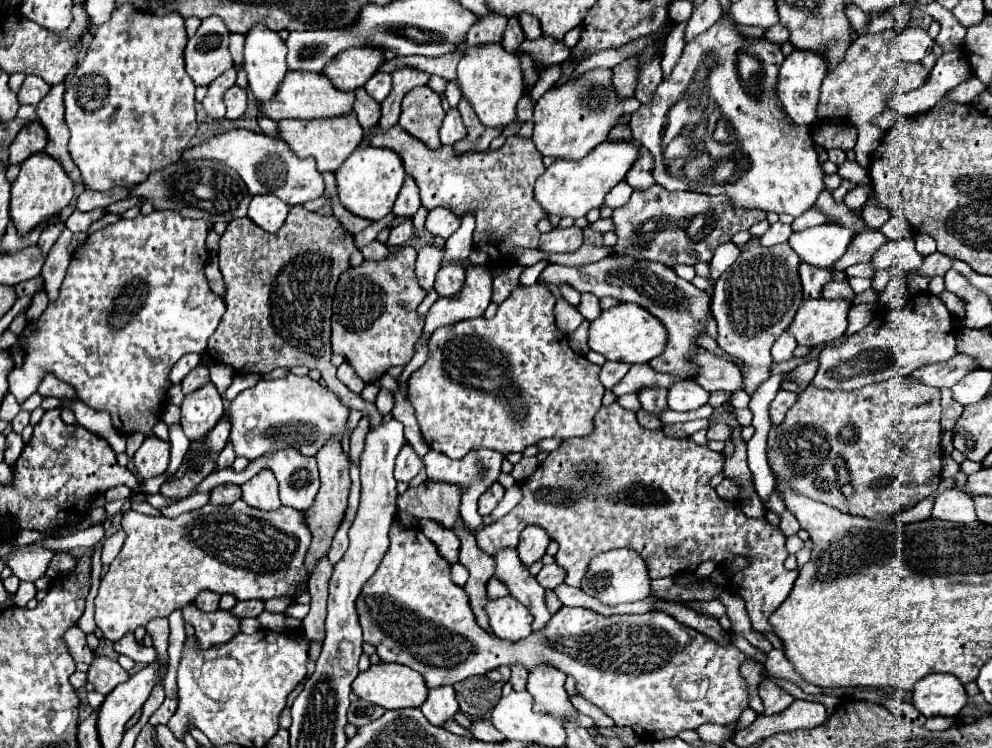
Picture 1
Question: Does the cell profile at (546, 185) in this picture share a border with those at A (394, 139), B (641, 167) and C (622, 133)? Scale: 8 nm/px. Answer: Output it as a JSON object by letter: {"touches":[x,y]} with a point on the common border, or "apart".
{"A":{"touches":[535,197]},"B":{"touches":[633,163]},"C":{"touches":[619,140]}}

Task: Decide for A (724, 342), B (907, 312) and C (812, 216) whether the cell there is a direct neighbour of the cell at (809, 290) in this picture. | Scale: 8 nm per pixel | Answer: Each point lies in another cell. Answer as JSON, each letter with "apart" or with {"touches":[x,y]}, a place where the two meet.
{"A":{"touches":[800,281]},"B":"apart","C":"apart"}

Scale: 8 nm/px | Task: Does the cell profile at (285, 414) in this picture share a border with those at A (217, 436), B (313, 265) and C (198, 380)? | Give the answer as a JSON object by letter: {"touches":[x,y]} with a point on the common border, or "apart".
{"A":{"touches":[230,425]},"B":{"touches":[338,397]},"C":"apart"}

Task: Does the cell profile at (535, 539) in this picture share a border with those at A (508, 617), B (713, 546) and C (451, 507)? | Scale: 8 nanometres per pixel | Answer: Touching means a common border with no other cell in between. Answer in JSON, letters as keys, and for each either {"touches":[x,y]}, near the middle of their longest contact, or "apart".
{"A":"apart","B":{"touches":[533,525]},"C":"apart"}

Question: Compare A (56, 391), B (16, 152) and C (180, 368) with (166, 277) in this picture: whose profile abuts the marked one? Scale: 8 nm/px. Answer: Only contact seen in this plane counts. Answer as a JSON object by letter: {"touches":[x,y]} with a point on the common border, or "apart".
{"A":{"touches":[59,380]},"B":"apart","C":{"touches":[177,361]}}

